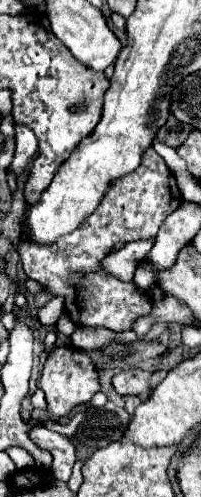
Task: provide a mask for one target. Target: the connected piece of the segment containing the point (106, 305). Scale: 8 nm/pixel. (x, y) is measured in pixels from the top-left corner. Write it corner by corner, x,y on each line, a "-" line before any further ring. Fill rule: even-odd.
149,147
145,149
137,171
131,171
121,179
113,179
113,187
107,191
105,199
101,199
97,211
93,211
93,215
89,215
89,219
85,219
77,231
61,235
61,239
49,247
29,243
29,239
25,239
21,233
17,253
25,275
43,285
43,291
35,295
35,307
45,307
45,303
53,297
65,297
65,315
77,327
105,327
115,333
133,329
133,323
141,315
153,311
153,301
147,291
135,287
133,281
123,283
111,273
103,271
101,261
119,243
153,239
165,217
171,215
181,203
183,197
175,185
173,173
165,165
163,157
-
73,293
77,297
77,305
73,305

